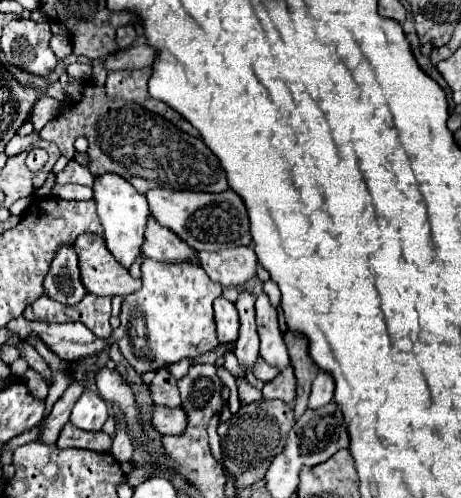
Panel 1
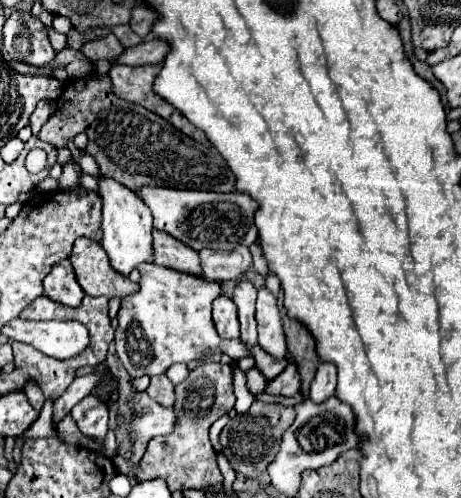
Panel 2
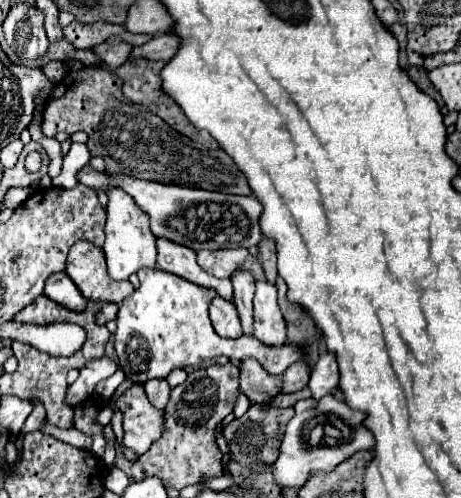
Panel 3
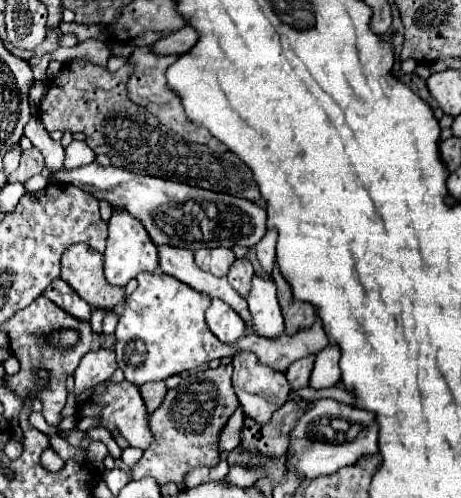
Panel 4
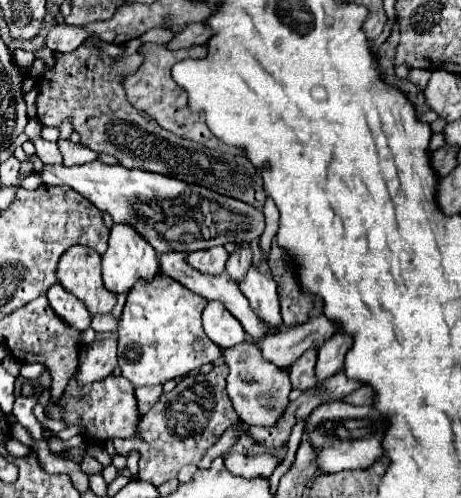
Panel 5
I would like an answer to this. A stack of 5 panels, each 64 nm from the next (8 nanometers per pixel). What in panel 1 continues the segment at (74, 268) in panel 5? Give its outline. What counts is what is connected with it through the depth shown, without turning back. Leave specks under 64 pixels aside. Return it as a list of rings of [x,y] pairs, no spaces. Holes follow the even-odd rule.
[[[82,234],[74,242],[80,260],[82,284],[96,296],[128,296],[142,284],[108,252],[104,238],[98,234]]]

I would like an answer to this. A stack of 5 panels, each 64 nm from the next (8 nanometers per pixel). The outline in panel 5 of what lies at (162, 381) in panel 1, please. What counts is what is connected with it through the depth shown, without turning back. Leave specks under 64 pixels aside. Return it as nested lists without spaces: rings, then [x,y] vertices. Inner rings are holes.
[[[142,386],[136,388],[136,400],[140,404],[140,414],[146,414],[162,396],[162,386]]]

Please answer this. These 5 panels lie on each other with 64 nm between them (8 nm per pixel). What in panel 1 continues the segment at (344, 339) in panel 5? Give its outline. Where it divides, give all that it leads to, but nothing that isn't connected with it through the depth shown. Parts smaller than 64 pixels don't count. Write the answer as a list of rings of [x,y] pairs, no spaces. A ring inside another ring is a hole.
[[[320,372],[316,376],[316,380],[312,382],[312,394],[310,394],[310,402],[308,402],[308,408],[316,410],[316,408],[322,408],[326,404],[332,402],[332,396],[334,396],[334,384],[332,384],[332,378],[324,372]]]

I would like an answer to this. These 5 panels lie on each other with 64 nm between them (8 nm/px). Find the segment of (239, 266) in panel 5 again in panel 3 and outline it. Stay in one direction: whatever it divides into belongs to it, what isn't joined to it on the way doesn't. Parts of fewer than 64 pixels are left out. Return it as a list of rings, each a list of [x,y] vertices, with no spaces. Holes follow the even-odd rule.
[[[236,272],[232,276],[234,284],[234,306],[238,308],[242,330],[246,336],[254,334],[254,278],[250,272]]]

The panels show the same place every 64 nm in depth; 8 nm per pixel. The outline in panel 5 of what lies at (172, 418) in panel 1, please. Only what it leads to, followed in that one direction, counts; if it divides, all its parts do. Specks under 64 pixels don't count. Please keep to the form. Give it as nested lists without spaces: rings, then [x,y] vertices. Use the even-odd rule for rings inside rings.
[[[108,376],[106,380],[100,380],[96,384],[86,384],[84,388],[76,386],[76,380],[72,378],[68,382],[68,388],[60,400],[60,406],[66,408],[64,420],[68,424],[76,424],[82,428],[84,422],[84,438],[88,442],[106,442],[114,436],[118,438],[136,438],[138,436],[138,422],[140,422],[140,412],[138,412],[138,400],[134,394],[134,386],[124,380],[122,376]]]

